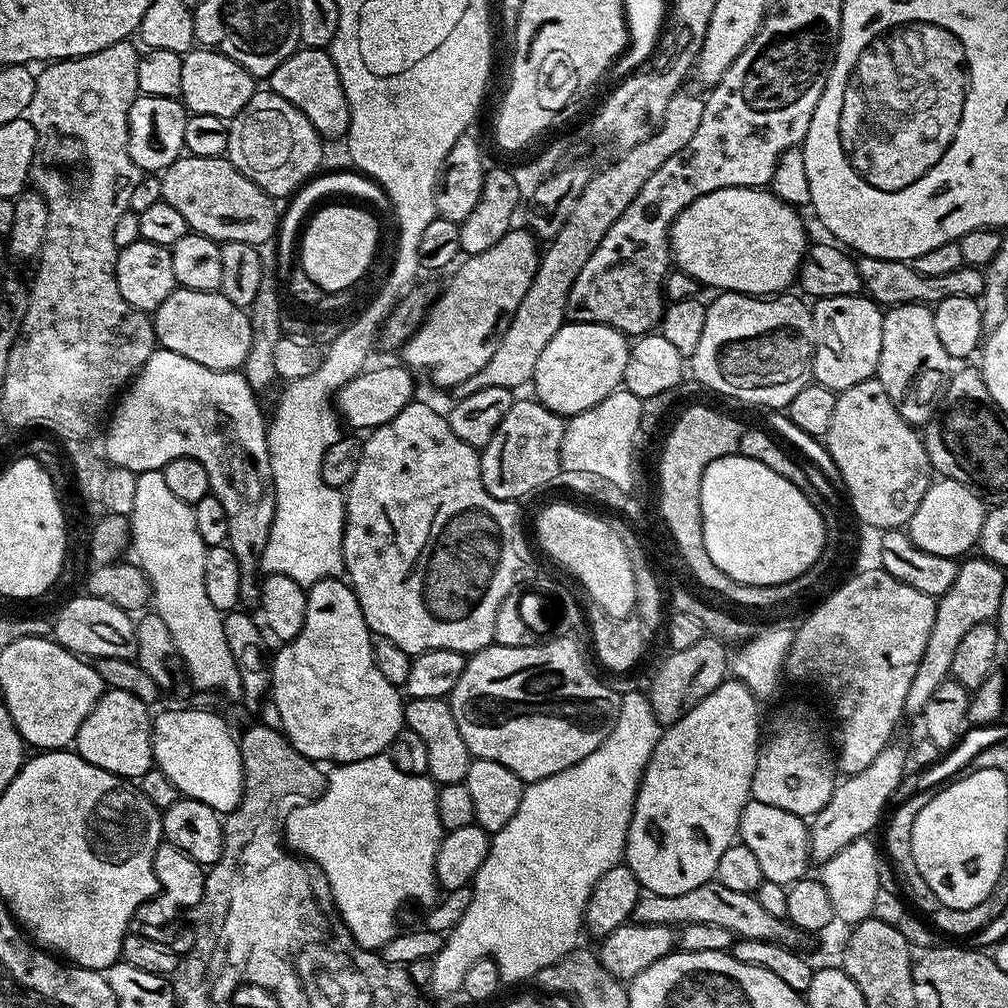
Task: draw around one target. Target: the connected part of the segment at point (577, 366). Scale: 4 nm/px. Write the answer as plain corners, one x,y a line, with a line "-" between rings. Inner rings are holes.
565,322
550,338
538,366
534,366
531,387
536,387
535,399
559,416
571,418
582,410
590,410
602,398
617,391
624,383
628,361
629,337
617,328
605,324

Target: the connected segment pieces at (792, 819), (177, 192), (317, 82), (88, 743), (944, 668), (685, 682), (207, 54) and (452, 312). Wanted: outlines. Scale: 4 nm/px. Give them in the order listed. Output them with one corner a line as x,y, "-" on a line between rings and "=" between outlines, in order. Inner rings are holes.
749,799
740,815
739,839
758,857
765,880
785,886
795,880
805,879
804,872
810,865
808,851
809,825
805,817
790,814
790,810
778,810
778,806
766,806
766,802
=
181,155
160,176
160,195
186,218
191,231
211,240
264,246
268,239
271,241
277,235
277,201
250,182
250,178
224,156
=
303,46
296,49
266,77
267,87
274,94
286,98
290,106
302,110
306,118
310,118
310,126
325,141
343,141
348,134
350,126
350,106
346,102
346,90
342,90
342,78
338,78
338,70
332,61
331,51
323,48
305,48
=
108,688
104,695
86,714
86,722
78,730
74,741
75,751
80,757
102,770
115,776
139,778
154,766
152,758
152,722
148,716
149,705
143,704
134,694
126,694
126,690
=
983,558
972,559
965,559
960,564
958,574
954,578
954,586
950,586
950,590
946,590
946,594
936,600
934,630
930,630
926,650
922,650
922,662
918,662
918,670
914,670
910,694
906,694
904,711
909,717
919,717
926,702
930,702
930,694
934,694
934,690
938,690
938,686
942,686
942,682
949,679
954,662
954,650
958,650
958,642
962,642
962,637
970,630
970,626
987,624
1000,611
1002,594
1006,591
1005,569
=
706,634
702,642
694,642
694,646
686,650
669,651
667,655
652,680
652,689
646,692
662,726
678,723
687,712
694,710
694,706
698,706
698,702
702,702
702,698
710,695
730,672
729,649
724,641
717,640
715,636
=
203,46
193,47
191,52
183,53
182,90
179,99
192,114
214,114
226,122
237,116
258,91
257,77
252,76
234,58
=
513,227
498,246
467,257
455,269
444,293
433,299
423,322
402,346
403,363
409,369
421,368
438,387
455,390
494,358
497,341
518,310
518,302
526,298
542,255
536,237
520,228

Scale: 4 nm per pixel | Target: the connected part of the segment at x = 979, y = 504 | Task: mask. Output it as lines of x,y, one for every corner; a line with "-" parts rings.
936,478
922,494
922,502
918,502
918,510
908,519
906,531
914,546
926,550
926,554
964,558
971,548
973,551
977,547
985,511
986,504
979,492
957,480

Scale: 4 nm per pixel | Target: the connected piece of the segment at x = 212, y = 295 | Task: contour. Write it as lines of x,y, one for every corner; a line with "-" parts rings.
179,286
172,289
154,313
156,339
160,348
182,354
210,370
234,372
243,369
251,350
249,313
234,306
223,292
199,292

